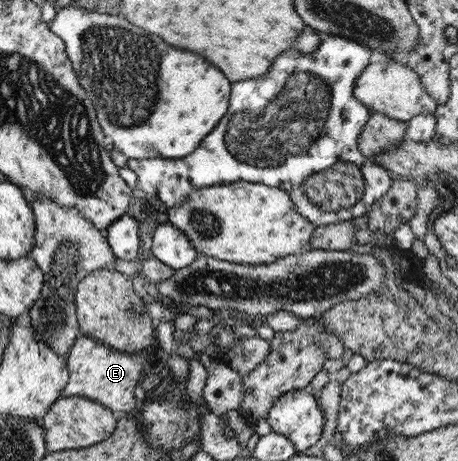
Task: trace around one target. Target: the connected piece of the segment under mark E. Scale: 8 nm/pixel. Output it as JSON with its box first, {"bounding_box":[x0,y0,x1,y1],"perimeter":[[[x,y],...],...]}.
{"bounding_box":[61,335,155,414],"perimeter":[[[79,335],[66,357],[68,378],[61,388],[61,397],[83,397],[97,402],[116,414],[125,414],[135,407],[134,388],[145,367],[153,360],[155,348],[139,352],[115,351],[103,343]]]}

